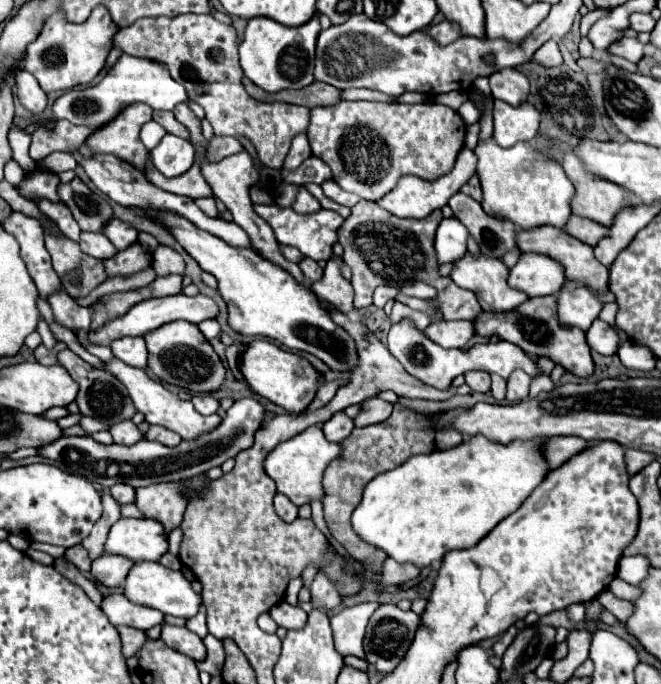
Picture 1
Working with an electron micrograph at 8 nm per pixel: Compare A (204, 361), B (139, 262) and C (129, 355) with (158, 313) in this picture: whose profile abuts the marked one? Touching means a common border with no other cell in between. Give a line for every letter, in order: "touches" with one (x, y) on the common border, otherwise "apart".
A: touches (170, 322)
B: apart
C: touches (125, 336)

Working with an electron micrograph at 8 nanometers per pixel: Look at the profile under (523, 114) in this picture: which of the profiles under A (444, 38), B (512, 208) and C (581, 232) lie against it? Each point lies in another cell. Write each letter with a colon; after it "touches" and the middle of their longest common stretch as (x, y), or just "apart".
A: apart
B: touches (508, 146)
C: apart

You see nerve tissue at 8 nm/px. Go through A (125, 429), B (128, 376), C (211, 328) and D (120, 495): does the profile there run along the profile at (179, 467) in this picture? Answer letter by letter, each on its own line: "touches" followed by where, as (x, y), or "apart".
A: touches (126, 444)
B: touches (202, 432)
C: apart
D: touches (122, 483)

